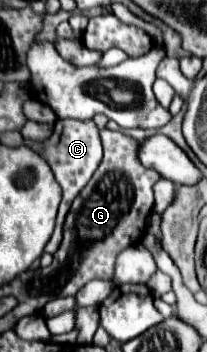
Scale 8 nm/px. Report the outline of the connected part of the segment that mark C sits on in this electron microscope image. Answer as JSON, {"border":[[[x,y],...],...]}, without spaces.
{"border":[[[56,120],[54,124],[54,132],[52,136],[38,144],[38,142],[28,142],[28,146],[32,146],[34,150],[38,150],[44,160],[50,164],[52,172],[54,172],[54,178],[56,182],[60,184],[62,188],[62,202],[60,202],[60,208],[58,208],[58,220],[56,220],[56,228],[54,228],[54,234],[52,238],[48,240],[44,251],[48,254],[54,254],[60,246],[60,240],[62,240],[62,224],[64,224],[64,216],[66,212],[70,210],[74,198],[80,194],[80,190],[88,184],[88,180],[92,178],[92,174],[96,172],[100,160],[102,160],[102,144],[100,144],[100,136],[98,136],[98,128],[96,124],[90,120],[90,122],[80,122],[80,120]]]}

